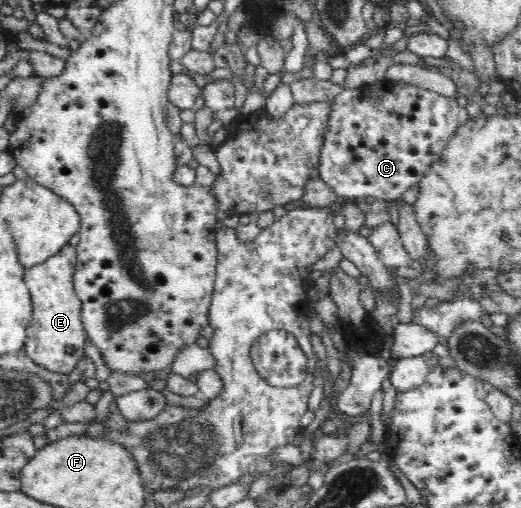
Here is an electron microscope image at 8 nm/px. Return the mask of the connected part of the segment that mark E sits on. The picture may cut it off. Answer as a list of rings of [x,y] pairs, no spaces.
[[[63,246],[45,262],[26,269],[24,281],[33,301],[33,315],[26,328],[25,351],[37,365],[55,373],[69,374],[80,358],[88,338],[82,324],[82,302],[74,289],[76,247]]]

